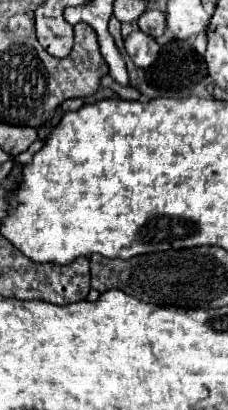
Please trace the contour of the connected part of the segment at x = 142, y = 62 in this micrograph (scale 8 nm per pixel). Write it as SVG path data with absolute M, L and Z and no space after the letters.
M140 29L130 33L124 39L124 47L126 47L126 53L130 55L130 59L134 61L134 65L140 69L148 69L160 51L160 45L156 43L156 39L142 33Z

